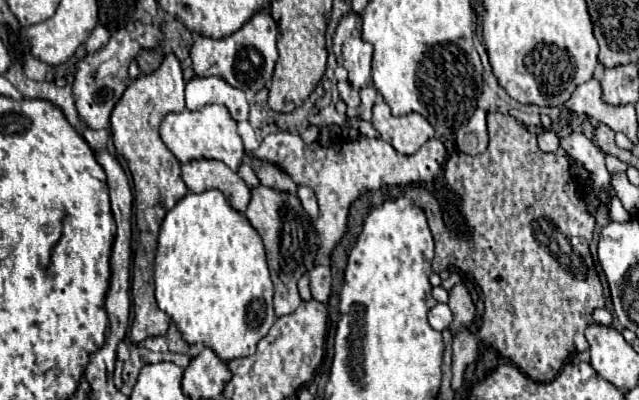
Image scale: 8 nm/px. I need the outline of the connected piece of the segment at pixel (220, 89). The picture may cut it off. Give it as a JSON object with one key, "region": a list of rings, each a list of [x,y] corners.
{"region":[[[193,77],[185,87],[185,101],[189,111],[197,111],[205,105],[225,105],[235,121],[249,117],[249,103],[241,89],[227,85],[219,77]]]}

